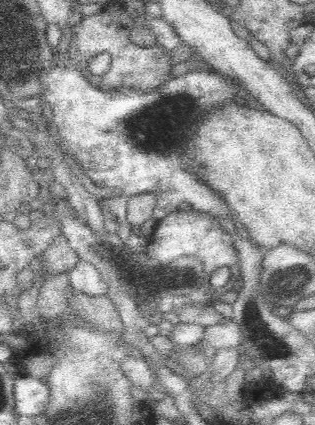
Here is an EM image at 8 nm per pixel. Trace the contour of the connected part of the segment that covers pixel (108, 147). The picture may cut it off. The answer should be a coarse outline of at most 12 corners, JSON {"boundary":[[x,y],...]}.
{"boundary":[[195,67],[153,91],[43,71],[53,135],[101,205],[157,193],[235,225],[183,165],[235,83]]}

